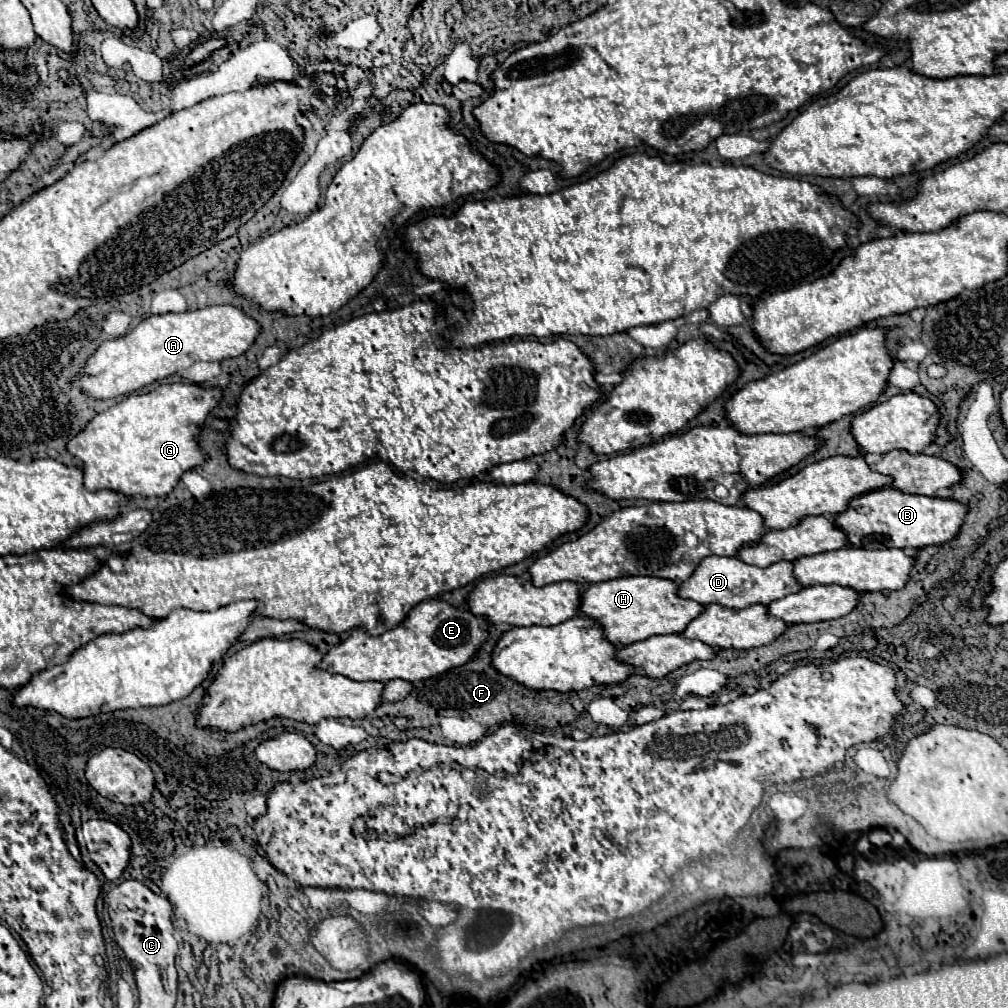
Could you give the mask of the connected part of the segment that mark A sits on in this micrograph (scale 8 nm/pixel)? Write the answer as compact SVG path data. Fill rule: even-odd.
M213 305L185 313L151 315L143 319L131 333L111 341L103 341L97 353L87 361L85 371L75 385L95 399L113 399L131 395L137 389L171 377L195 361L223 361L243 355L261 333L261 325L233 305Z

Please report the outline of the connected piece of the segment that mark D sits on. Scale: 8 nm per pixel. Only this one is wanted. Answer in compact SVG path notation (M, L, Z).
M709 555L699 563L695 573L685 583L681 583L679 595L685 599L693 599L701 605L719 603L729 609L743 609L747 605L757 605L757 603L769 605L771 601L777 601L791 593L799 593L801 589L803 585L795 579L791 561L779 561L761 569L755 565L747 565L737 557Z

